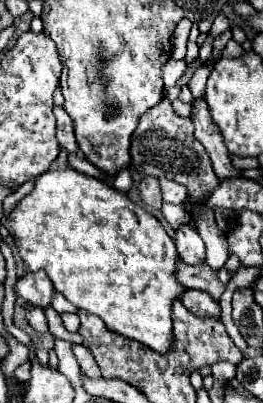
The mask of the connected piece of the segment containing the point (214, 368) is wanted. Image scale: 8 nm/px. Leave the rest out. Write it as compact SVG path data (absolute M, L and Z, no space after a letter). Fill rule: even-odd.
M218 361L211 366L212 376L221 384L233 379L236 375L236 365L228 361Z

